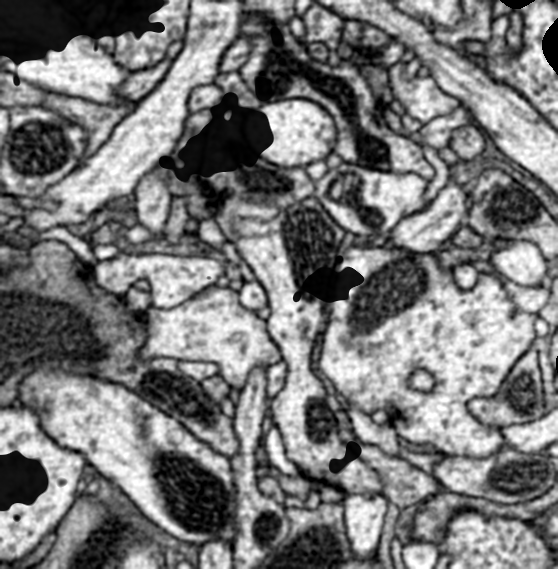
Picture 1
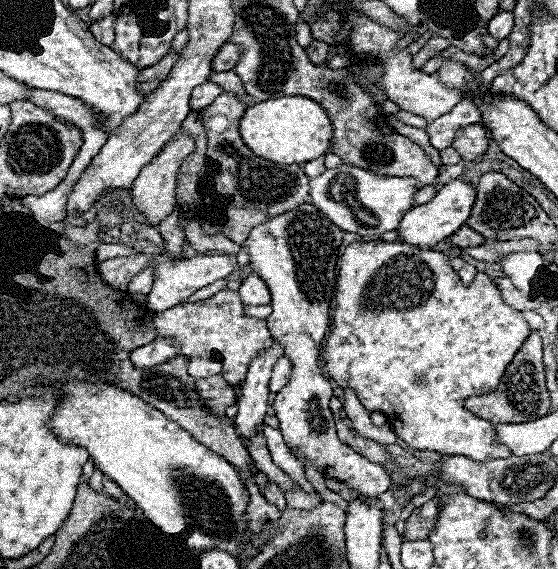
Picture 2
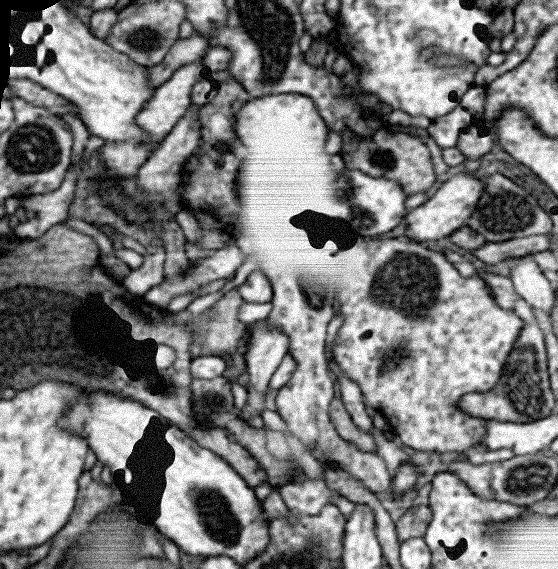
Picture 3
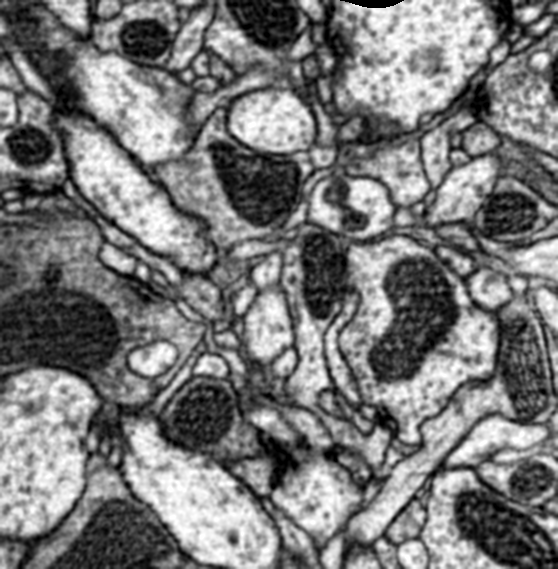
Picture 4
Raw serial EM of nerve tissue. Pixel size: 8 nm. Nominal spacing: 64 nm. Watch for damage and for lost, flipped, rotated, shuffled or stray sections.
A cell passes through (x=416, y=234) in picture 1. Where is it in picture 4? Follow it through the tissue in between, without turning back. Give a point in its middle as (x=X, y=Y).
(x=466, y=188)

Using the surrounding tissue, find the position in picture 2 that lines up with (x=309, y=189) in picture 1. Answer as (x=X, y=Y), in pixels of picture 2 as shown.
(x=309, y=189)

